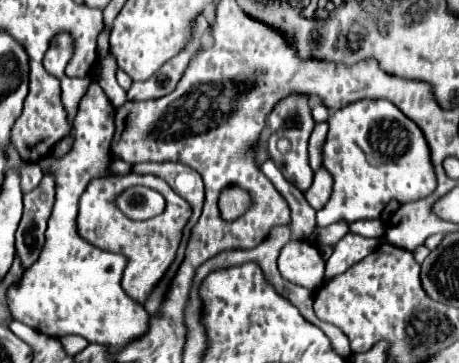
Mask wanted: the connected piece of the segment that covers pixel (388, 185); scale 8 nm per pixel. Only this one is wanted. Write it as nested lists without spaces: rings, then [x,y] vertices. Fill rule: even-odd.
[[[366,99],[366,101],[350,103],[348,107],[342,107],[342,109],[330,113],[328,125],[330,125],[330,129],[326,135],[326,143],[322,147],[322,167],[326,167],[326,171],[330,171],[334,185],[332,185],[330,201],[326,203],[324,209],[320,209],[316,213],[318,227],[328,227],[340,219],[344,219],[348,223],[354,223],[358,219],[378,219],[390,201],[410,203],[410,201],[428,197],[434,191],[436,175],[434,175],[434,167],[430,161],[428,143],[426,143],[422,131],[418,129],[418,125],[414,121],[410,121],[390,101]]]

